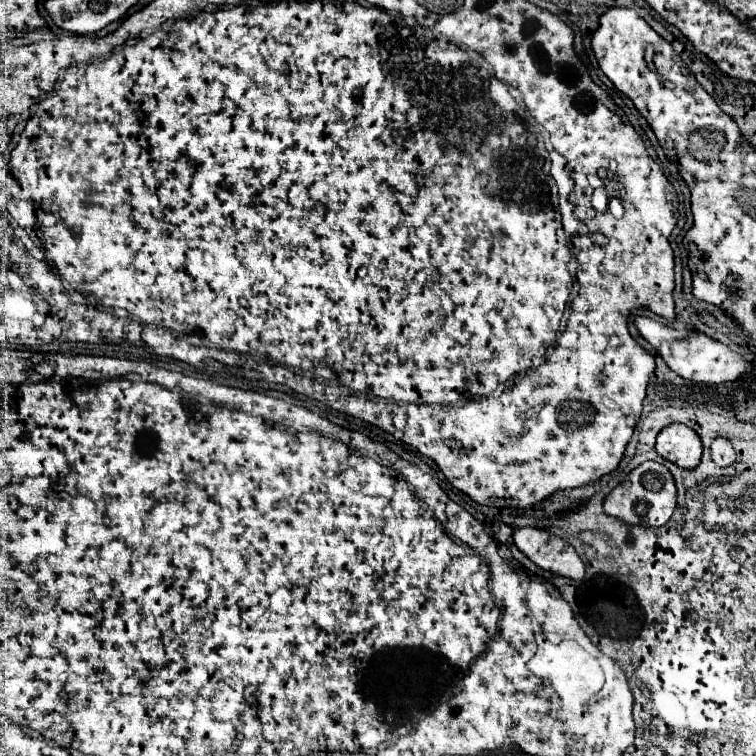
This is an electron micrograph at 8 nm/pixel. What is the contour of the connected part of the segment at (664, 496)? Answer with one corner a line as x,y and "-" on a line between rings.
644,461
642,465
638,465
628,473
628,481
632,481
632,487
628,491
616,487
604,499
604,513
628,525
644,525
644,527
664,525
676,509
676,485
670,471
656,461

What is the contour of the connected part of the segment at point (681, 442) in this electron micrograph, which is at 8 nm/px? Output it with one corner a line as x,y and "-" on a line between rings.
672,423
660,431
656,453
678,467
694,469
702,457
702,443
694,429
682,423

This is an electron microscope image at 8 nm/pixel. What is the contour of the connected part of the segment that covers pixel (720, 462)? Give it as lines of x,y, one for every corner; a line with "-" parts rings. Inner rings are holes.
714,439
712,441
712,461
718,465
718,467
728,467
734,463
736,459
736,451
732,449
732,443
726,441
726,439

